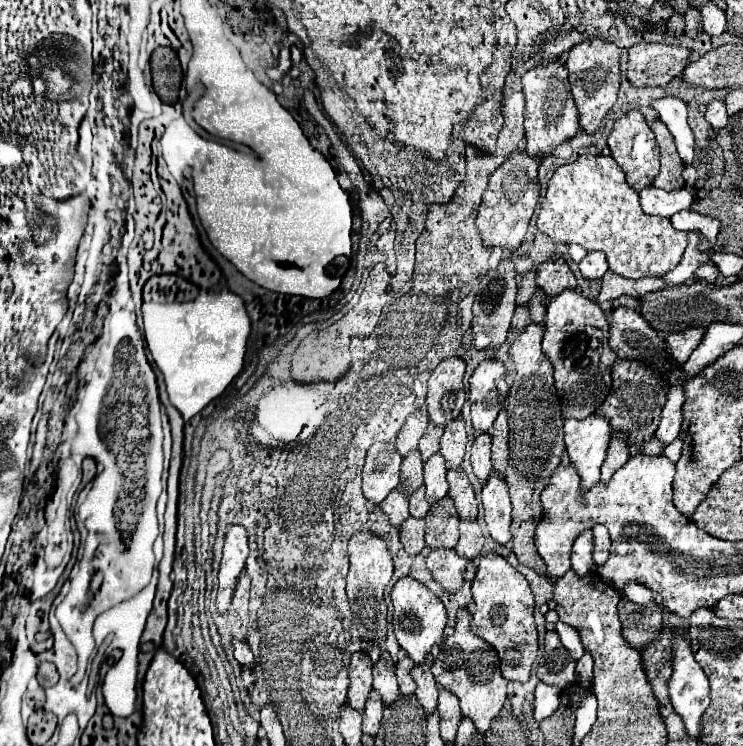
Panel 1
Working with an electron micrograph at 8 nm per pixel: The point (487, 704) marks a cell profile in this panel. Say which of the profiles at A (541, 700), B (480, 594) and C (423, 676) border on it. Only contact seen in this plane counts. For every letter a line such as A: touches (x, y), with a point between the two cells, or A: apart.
A: apart
B: touches (489, 645)
C: touches (433, 675)

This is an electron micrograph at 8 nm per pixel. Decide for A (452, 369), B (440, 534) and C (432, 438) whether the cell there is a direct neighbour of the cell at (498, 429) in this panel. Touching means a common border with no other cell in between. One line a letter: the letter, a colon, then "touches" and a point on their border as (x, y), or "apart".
A: apart
B: apart
C: apart

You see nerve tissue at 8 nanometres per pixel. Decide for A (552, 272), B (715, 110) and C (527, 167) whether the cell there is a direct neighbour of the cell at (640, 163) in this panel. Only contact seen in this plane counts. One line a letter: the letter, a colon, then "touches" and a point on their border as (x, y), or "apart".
A: apart
B: apart
C: apart

